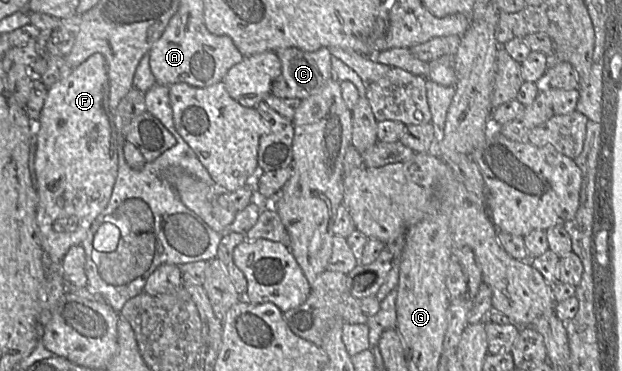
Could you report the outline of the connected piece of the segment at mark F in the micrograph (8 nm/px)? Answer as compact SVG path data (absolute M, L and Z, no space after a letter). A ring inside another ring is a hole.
M101 53L91 55L85 62L72 69L70 75L48 88L40 117L31 123L36 150L34 170L38 204L36 219L41 246L49 259L60 266L69 249L82 245L93 221L108 205L118 175L120 134L117 132L109 100L107 63Z

